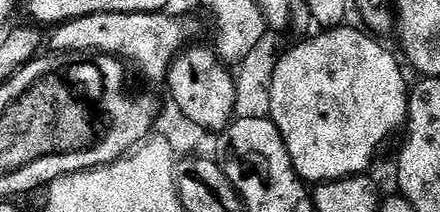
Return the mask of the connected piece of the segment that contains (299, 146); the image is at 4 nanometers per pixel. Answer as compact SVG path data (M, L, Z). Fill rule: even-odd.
M350 25L335 27L332 30L321 30L321 35L316 35L313 39L308 39L305 43L300 43L297 47L292 47L288 52L286 50L279 56L276 68L273 73L272 88L270 93L270 116L271 122L280 131L280 138L284 140L284 144L288 146L288 152L292 158L292 167L295 174L301 180L307 181L309 184L329 183L335 179L348 179L351 175L365 174L372 163L372 158L376 155L376 150L391 137L392 131L396 131L405 126L408 118L408 96L410 94L410 83L404 80L404 75L400 72L401 60L391 55L386 48L383 47L379 38L373 37L367 30L359 29L355 31Z

